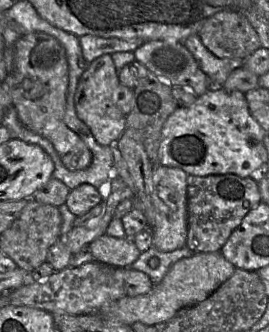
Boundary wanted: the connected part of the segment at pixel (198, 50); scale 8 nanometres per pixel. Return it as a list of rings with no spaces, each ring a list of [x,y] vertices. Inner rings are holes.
[[[197,34],[188,36],[183,41],[183,45],[191,52],[200,69],[208,76],[211,89],[223,88],[228,75],[244,65],[245,60],[216,57],[203,45]]]

